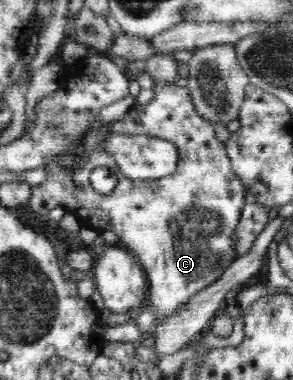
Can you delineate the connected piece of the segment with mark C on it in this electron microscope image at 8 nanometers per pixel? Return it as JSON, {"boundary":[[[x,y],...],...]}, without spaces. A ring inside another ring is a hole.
{"boundary":[[[155,83],[154,97],[146,104],[133,105],[125,111],[119,120],[103,128],[108,132],[124,135],[149,135],[163,138],[175,143],[179,154],[177,169],[174,174],[153,180],[129,180],[121,175],[119,166],[113,156],[108,155],[107,149],[101,147],[99,137],[89,133],[84,138],[84,147],[87,157],[83,162],[77,162],[71,168],[59,168],[55,162],[45,166],[47,178],[43,184],[31,188],[31,198],[28,200],[29,208],[35,214],[48,215],[49,210],[62,208],[73,216],[77,216],[81,227],[99,231],[113,231],[119,238],[119,243],[129,250],[143,265],[148,280],[148,294],[145,300],[146,308],[153,309],[157,323],[163,318],[186,308],[186,303],[200,291],[207,289],[223,276],[226,268],[238,257],[236,242],[236,229],[238,228],[241,212],[246,206],[248,190],[245,189],[241,178],[234,174],[231,160],[226,152],[225,142],[217,139],[213,123],[197,113],[191,101],[189,89],[174,83]],[[99,167],[107,167],[117,175],[117,186],[111,194],[94,192],[90,182],[91,172]]]}

